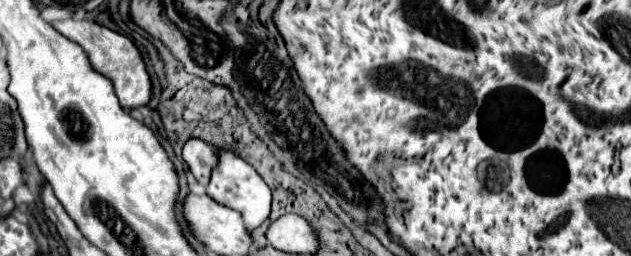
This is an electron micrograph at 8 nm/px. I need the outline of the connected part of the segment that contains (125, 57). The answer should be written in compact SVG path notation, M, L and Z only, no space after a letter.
M74 19L52 21L52 27L58 33L62 33L64 37L68 37L70 41L78 43L86 51L92 67L100 75L104 75L104 77L108 77L112 81L116 97L120 99L120 105L124 109L130 111L130 109L148 105L148 101L152 99L152 81L150 81L146 65L144 65L144 61L140 57L138 47L126 35L120 35L120 33L108 29L108 27L102 27L102 25L98 25L94 21L86 21L86 19L84 21L74 21Z

